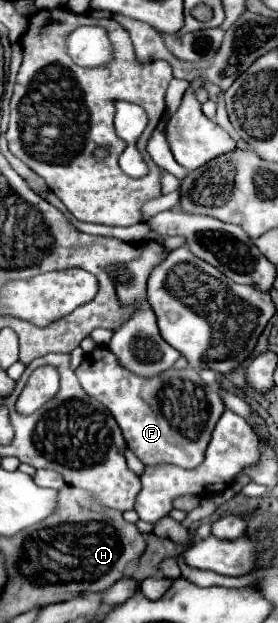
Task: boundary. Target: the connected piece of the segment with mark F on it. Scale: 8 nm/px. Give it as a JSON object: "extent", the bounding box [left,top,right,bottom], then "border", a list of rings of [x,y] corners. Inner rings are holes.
{"extent":[76,346,226,468],"border":[[[96,346],[86,354],[82,364],[76,368],[76,376],[88,396],[108,406],[122,428],[128,448],[146,466],[168,462],[180,468],[196,468],[204,460],[210,434],[226,410],[218,386],[204,384],[196,370],[170,368],[164,374],[144,378],[120,366],[108,346]]]}

